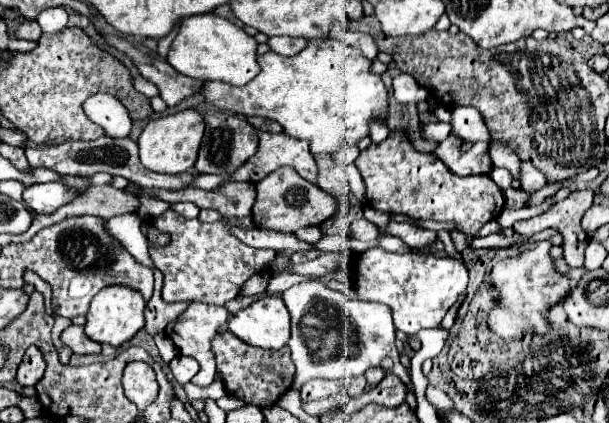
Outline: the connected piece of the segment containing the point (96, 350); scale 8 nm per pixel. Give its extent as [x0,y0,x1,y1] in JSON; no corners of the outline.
[62,326,102,354]

